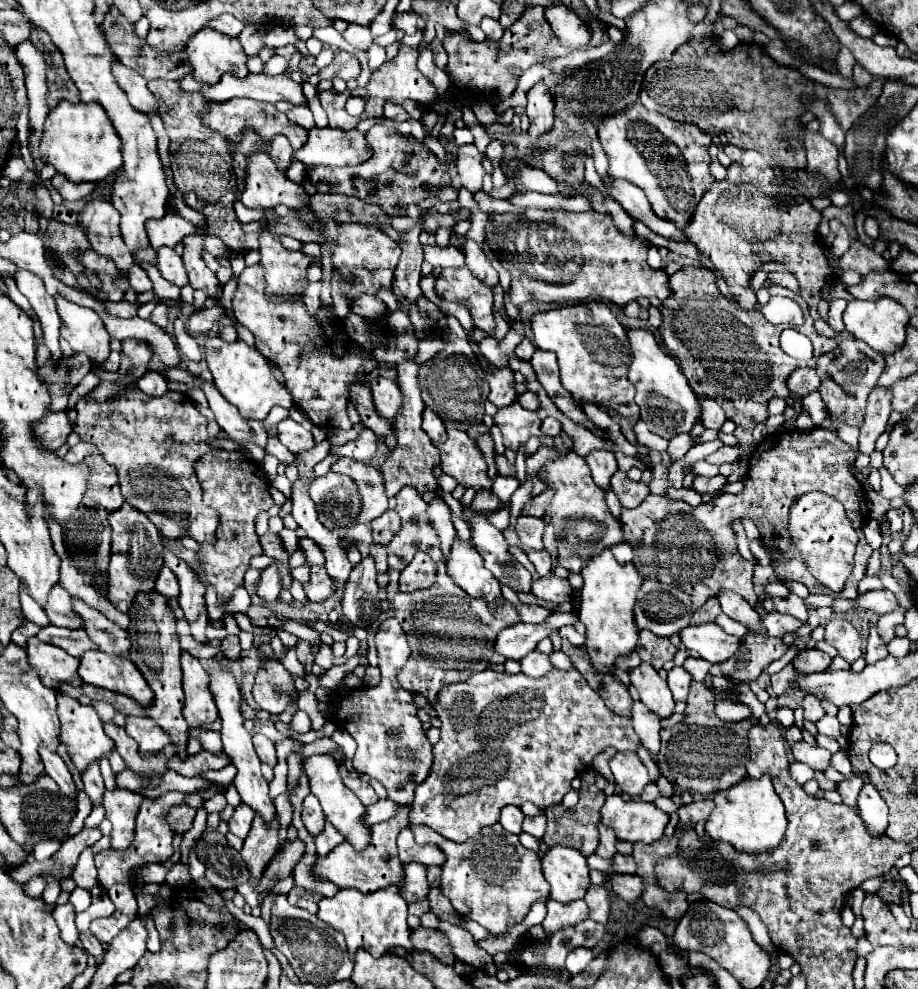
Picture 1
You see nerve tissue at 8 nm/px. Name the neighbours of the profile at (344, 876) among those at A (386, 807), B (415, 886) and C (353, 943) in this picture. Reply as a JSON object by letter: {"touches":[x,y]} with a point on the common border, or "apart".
{"A":{"touches":[388,819]},"B":{"touches":[403,875]},"C":{"touches":[367,892]}}

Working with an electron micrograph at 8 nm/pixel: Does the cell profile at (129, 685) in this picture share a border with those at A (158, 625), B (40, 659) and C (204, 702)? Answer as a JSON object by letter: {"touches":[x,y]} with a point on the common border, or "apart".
{"A":{"touches":[144,678]},"B":{"touches":[77,671]},"C":"apart"}

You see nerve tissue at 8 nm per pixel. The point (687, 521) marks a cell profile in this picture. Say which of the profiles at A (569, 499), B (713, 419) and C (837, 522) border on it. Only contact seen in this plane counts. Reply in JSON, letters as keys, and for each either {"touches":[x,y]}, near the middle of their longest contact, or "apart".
{"A":{"touches":[623,528]},"B":"apart","C":{"touches":[837,501]}}

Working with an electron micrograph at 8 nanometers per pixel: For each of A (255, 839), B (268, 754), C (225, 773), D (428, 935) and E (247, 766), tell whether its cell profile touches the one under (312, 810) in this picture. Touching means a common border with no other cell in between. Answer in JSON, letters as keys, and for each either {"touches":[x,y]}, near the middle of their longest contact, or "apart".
{"A":"apart","B":"apart","C":"apart","D":"apart","E":"apart"}

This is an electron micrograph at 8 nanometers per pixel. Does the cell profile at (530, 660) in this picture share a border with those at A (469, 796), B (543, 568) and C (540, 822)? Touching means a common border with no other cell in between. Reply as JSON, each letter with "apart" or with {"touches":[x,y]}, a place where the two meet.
{"A":{"touches":[536,677]},"B":"apart","C":"apart"}

